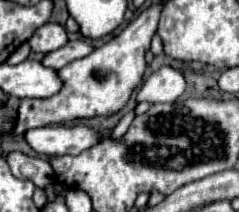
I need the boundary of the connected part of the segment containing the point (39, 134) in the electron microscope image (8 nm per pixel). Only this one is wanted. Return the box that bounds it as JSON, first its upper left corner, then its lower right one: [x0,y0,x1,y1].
[25,126,101,156]

